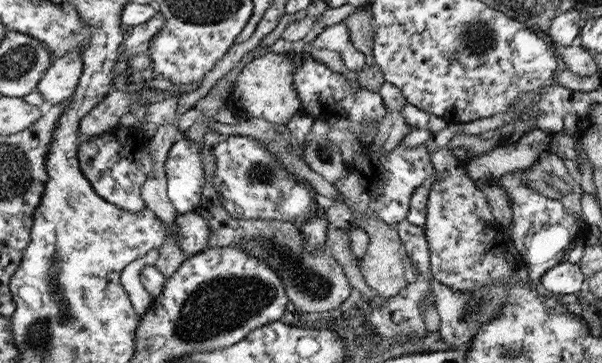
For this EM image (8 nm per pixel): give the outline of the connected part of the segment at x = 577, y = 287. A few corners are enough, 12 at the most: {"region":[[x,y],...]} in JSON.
{"region":[[558,263],[539,283],[551,293],[585,293],[579,264]]}

